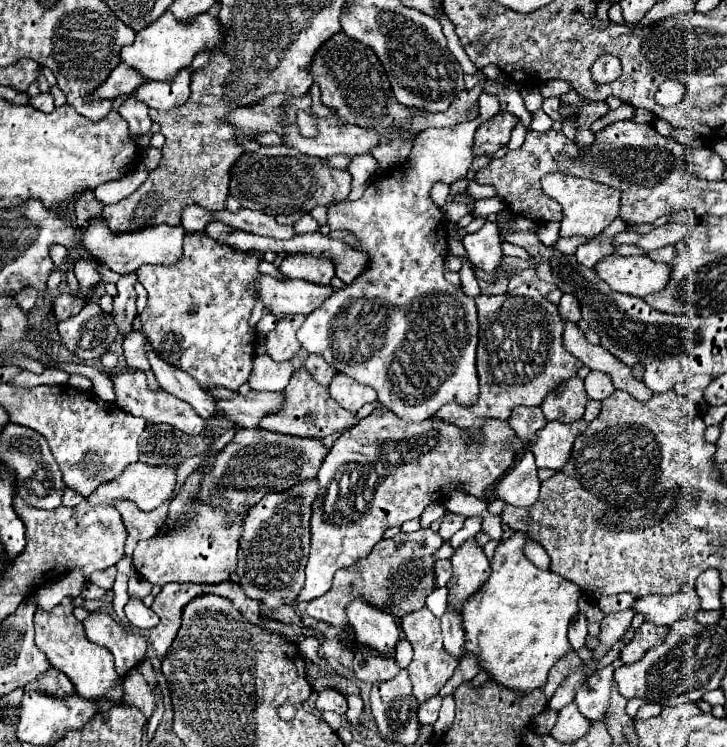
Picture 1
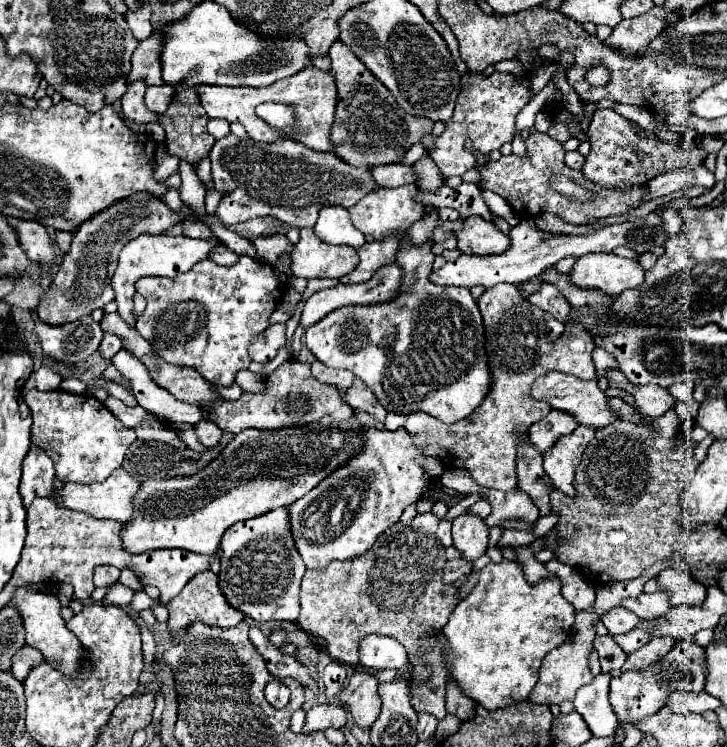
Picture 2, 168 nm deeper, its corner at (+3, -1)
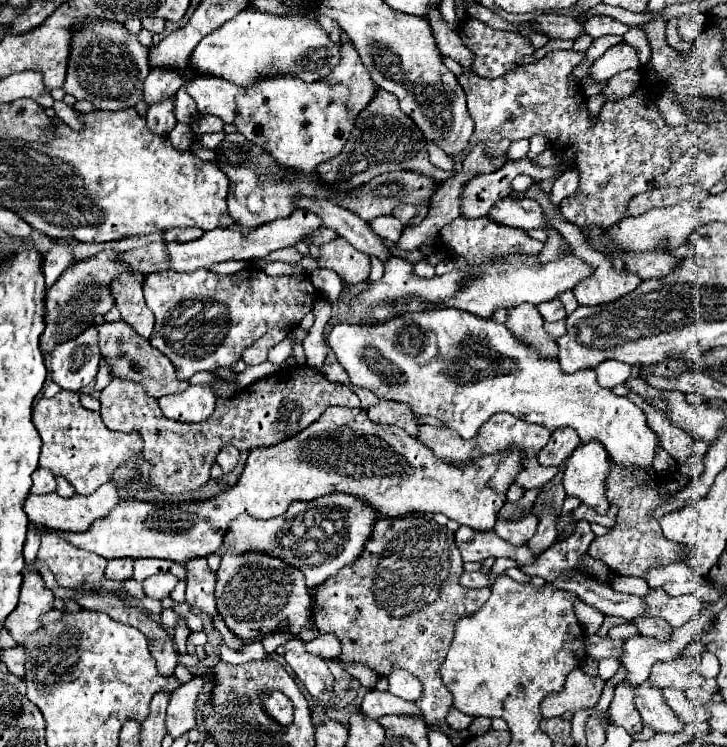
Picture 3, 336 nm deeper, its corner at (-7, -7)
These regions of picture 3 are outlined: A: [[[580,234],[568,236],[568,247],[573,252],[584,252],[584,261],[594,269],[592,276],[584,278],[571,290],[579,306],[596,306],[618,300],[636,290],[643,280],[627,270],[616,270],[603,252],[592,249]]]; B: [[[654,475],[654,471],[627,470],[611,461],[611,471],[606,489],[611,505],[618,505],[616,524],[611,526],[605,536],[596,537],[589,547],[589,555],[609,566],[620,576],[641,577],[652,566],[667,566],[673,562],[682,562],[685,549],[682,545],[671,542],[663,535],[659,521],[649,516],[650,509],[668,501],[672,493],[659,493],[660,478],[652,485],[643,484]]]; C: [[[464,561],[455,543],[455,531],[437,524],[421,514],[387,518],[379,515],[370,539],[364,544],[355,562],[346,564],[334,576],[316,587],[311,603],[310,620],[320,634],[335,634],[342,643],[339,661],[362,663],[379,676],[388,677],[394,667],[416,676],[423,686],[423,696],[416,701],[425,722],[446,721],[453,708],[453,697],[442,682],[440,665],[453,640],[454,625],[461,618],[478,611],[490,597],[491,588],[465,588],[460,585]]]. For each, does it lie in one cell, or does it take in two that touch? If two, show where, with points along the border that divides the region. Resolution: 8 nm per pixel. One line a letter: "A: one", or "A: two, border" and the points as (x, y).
A: one
B: one
C: one

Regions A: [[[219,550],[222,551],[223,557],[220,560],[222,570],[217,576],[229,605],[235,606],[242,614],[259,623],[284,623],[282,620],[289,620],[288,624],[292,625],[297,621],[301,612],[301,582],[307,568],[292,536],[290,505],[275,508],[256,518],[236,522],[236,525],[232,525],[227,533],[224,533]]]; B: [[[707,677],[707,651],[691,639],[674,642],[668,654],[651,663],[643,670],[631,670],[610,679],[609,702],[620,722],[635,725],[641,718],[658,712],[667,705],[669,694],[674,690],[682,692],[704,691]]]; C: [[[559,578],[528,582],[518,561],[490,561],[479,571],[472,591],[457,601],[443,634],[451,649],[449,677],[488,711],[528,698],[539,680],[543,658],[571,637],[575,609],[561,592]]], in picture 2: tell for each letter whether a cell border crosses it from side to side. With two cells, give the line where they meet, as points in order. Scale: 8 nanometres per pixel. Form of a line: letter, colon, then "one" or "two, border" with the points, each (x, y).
A: one
B: one
C: one

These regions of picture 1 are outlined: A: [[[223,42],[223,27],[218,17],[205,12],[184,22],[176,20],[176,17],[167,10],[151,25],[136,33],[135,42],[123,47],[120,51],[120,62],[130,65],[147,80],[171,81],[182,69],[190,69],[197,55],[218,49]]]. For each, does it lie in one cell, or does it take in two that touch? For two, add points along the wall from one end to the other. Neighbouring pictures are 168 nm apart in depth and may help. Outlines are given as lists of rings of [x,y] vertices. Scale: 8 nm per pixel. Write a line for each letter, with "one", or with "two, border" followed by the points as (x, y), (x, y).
A: one

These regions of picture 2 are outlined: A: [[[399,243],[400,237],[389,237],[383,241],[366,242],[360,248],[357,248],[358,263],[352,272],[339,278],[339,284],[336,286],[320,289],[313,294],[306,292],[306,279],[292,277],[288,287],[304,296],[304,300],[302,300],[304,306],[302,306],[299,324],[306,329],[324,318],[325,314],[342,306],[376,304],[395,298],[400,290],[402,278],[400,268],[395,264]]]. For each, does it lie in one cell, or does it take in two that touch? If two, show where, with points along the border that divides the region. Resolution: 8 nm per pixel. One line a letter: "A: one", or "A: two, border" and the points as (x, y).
A: two, border (394, 263), (378, 269), (365, 281), (339, 283)

